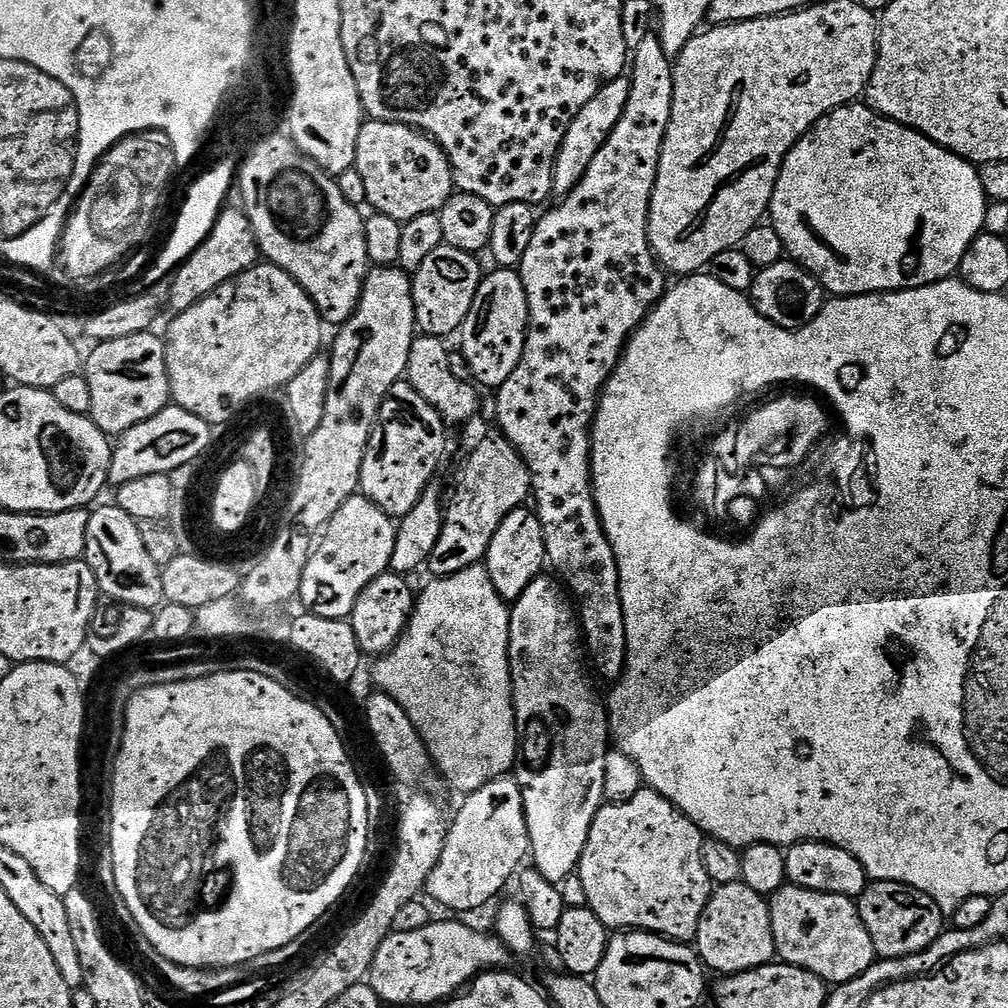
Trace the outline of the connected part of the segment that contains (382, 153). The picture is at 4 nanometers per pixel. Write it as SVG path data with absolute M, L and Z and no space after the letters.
M374 119L365 122L358 134L355 170L362 174L362 182L366 186L367 207L401 222L413 220L422 214L439 213L454 194L452 167L448 155L431 136L406 124L391 124L385 120Z

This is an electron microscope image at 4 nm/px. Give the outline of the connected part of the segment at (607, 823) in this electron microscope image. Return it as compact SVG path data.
M645 786L630 802L605 803L598 810L586 838L578 875L586 888L587 907L609 930L654 932L669 940L695 941L698 922L712 896L714 885L702 862L706 837L690 818L683 816L662 794Z

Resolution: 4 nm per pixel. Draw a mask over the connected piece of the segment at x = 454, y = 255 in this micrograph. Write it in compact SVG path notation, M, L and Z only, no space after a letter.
M442 243L416 272L411 273L416 326L423 335L447 338L451 332L453 335L463 328L482 279L480 264L476 260L479 259L473 253Z

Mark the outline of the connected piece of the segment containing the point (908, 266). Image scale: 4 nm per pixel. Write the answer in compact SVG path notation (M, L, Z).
M853 102L843 108L835 108L833 112L827 112L790 150L780 167L778 182L774 186L770 223L774 230L778 230L778 238L782 238L785 253L810 274L814 274L814 278L820 280L825 293L836 298L873 296L875 292L902 292L905 288L921 288L953 279L960 271L962 258L966 258L966 250L970 250L972 243L984 231L989 203L988 197L984 195L977 165L969 164L961 156L948 152L921 132L886 119L868 107L867 103Z

